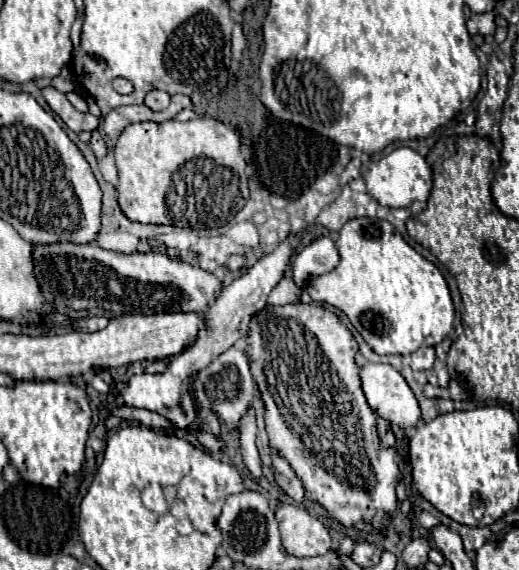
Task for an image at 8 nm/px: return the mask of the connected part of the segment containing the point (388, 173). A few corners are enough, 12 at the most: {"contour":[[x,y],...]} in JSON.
{"contour":[[398,147],[362,167],[382,207],[426,201],[432,171],[422,155]]}

